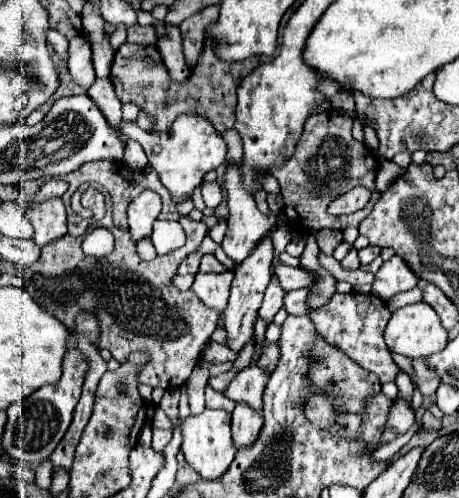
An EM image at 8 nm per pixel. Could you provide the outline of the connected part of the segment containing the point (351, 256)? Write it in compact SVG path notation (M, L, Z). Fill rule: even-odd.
M353 248L341 261L340 265L342 268L354 271L359 270L361 263L359 261L358 252L355 248Z

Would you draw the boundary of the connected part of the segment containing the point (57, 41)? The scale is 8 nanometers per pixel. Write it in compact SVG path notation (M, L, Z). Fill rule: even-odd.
M47 29L47 43L55 49L55 53L59 53L63 63L67 63L67 45L69 45L67 37L55 29Z

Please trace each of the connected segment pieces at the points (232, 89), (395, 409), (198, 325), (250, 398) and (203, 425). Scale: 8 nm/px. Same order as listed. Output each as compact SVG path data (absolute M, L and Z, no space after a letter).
M125 43L117 49L111 65L111 81L121 103L135 103L143 113L155 119L151 133L167 131L179 115L199 115L213 123L215 131L223 133L235 123L235 103L237 87L245 75L249 75L259 65L259 57L251 57L237 63L219 63L213 47L205 45L199 63L193 67L185 83L173 83L169 79L167 67L163 65L157 47L143 47L135 43Z
M395 399L389 417L391 417L391 425L385 429L385 439L383 439L381 445L377 446L377 449L389 443L389 441L393 441L393 439L405 435L405 431L407 431L407 429L413 425L413 421L415 421L413 411L409 409L409 405L407 405L403 399Z
M107 191L105 202L107 208L105 217L103 217L103 221L93 223L93 229L105 227L113 233L113 237L115 237L113 251L107 257L101 257L101 259L89 257L81 251L83 237L65 235L63 239L57 239L55 243L49 243L47 247L43 247L39 261L35 261L31 267L23 269L25 291L45 311L49 311L53 317L57 317L71 333L75 333L75 317L77 317L79 311L89 311L89 313L97 315L101 333L99 333L99 339L95 341L95 345L99 349L109 349L113 359L117 359L119 363L123 363L123 359L127 359L127 355L131 351L151 351L151 363L143 369L141 383L151 385L151 387L163 387L163 389L181 387L181 377L189 377L189 373L195 367L197 351L203 349L203 341L207 341L211 337L211 333L213 333L213 329L217 327L217 321L219 321L219 311L205 307L203 301L197 299L197 295L193 291L179 291L173 285L173 275L177 273L179 263L199 247L199 243L205 237L207 225L201 223L201 221L193 221L189 217L183 217L183 229L187 233L187 243L181 249L171 251L171 271L165 271L165 267L159 265L158 258L160 256L148 263L139 259L139 255L135 251L135 243L131 243L131 237L127 235L127 229L117 229L111 221L111 197L109 197Z
M247 367L243 371L243 375L239 373L229 389L225 391L225 395L237 403L245 401L253 407L257 407L257 411L261 411L261 395L263 395L263 389L265 389L265 383L267 383L267 375L263 371L259 371L257 367Z
M205 409L197 417L187 417L183 421L183 445L181 451L185 461L203 477L203 479L217 479L221 477L231 461L235 459L237 447L231 439L231 417L223 409Z

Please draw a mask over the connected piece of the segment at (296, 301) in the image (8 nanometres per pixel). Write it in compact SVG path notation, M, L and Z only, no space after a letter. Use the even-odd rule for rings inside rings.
M297 289L297 291L289 291L283 299L283 309L291 315L301 315L305 311L305 299L307 299L307 291L305 289Z

